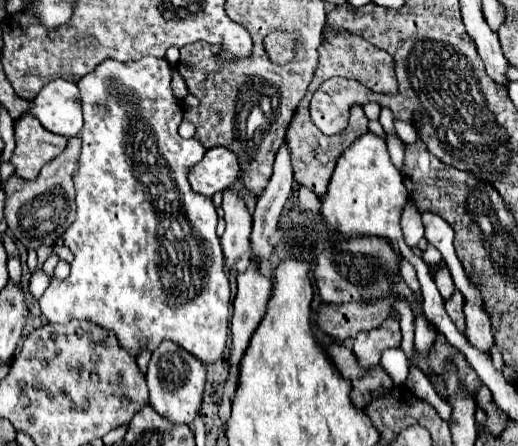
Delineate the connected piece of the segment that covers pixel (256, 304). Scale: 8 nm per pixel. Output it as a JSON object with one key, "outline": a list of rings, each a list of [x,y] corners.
{"outline":[[[250,263],[250,267],[244,273],[238,273],[238,295],[234,299],[234,313],[230,323],[232,333],[232,345],[230,345],[230,357],[228,365],[238,381],[238,365],[244,357],[248,343],[260,325],[260,321],[266,315],[266,305],[272,295],[272,281],[256,269],[256,265]]]}

